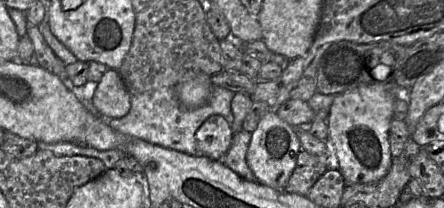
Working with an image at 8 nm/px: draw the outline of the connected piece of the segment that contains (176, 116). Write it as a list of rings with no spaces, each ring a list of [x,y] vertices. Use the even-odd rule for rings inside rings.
[[[213,86],[211,96],[205,105],[189,109],[179,101],[175,87],[160,88],[132,95],[131,107],[126,116],[105,119],[105,121],[117,132],[192,156],[205,157],[197,148],[195,133],[211,115],[223,116],[232,129],[234,117],[231,110],[231,101],[233,95],[234,93],[229,89]]]

